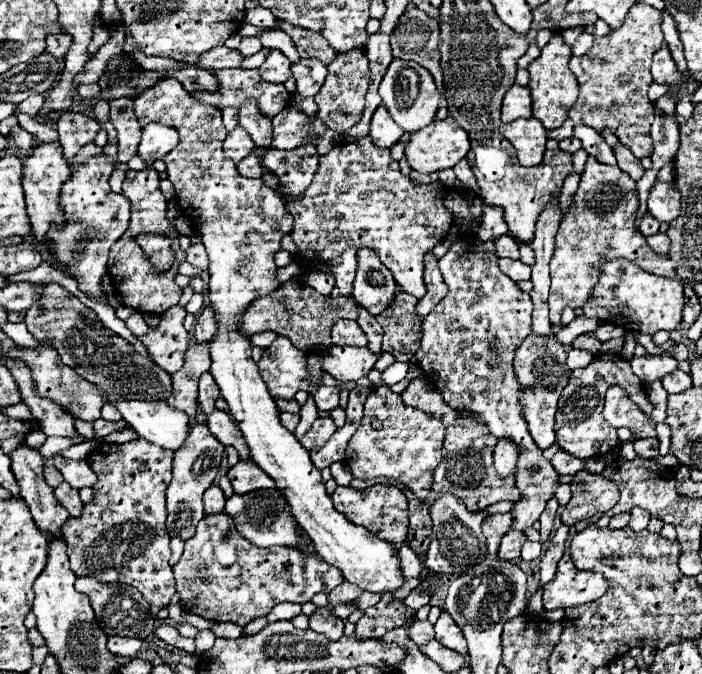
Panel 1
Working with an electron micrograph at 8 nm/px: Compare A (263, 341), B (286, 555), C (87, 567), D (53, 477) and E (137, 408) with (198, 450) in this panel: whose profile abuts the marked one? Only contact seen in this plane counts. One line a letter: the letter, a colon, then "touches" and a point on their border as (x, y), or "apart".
A: apart
B: touches (196, 528)
C: touches (165, 498)
D: apart
E: touches (185, 440)

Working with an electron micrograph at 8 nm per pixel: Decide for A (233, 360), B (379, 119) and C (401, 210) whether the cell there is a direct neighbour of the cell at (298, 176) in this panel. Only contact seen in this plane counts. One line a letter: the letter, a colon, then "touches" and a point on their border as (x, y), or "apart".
A: touches (281, 197)
B: apart
C: touches (308, 185)

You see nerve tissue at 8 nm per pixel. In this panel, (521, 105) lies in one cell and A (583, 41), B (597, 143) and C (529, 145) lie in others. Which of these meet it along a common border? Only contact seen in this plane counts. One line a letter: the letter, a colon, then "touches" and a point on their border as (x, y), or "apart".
A: apart
B: apart
C: touches (516, 119)

